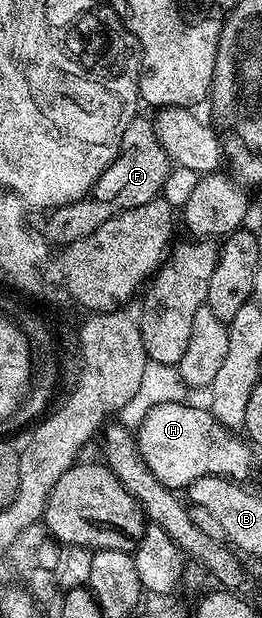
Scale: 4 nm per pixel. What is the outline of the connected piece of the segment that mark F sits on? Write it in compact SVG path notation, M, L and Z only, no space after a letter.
M136 116L128 124L128 128L124 128L122 149L119 150L114 163L98 180L96 187L98 198L94 198L95 196L78 198L74 202L54 207L45 215L46 238L50 242L55 242L58 248L72 245L76 240L96 232L100 224L121 214L122 211L131 210L140 204L148 204L148 200L161 195L162 185L170 175L172 163L158 143L158 137L154 134L153 121L149 117L147 119L142 117Z

